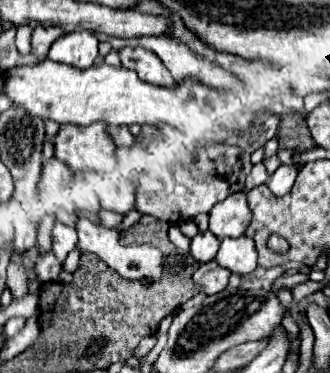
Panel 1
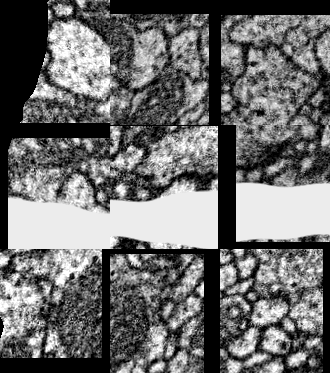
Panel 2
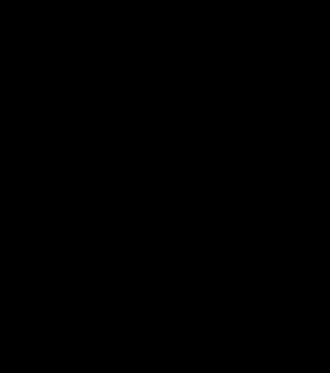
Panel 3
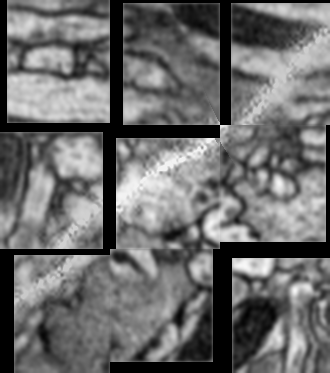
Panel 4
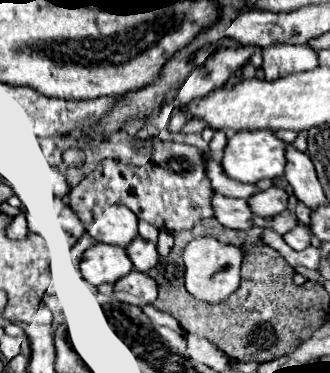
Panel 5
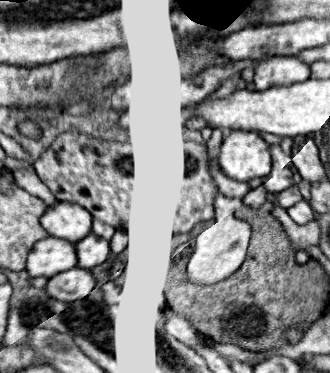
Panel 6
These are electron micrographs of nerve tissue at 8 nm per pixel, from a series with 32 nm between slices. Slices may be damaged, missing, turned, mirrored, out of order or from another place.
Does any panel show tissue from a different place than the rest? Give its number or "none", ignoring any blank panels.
2

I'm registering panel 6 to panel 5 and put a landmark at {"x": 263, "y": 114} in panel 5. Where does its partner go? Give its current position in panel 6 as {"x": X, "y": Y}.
{"x": 254, "y": 119}

